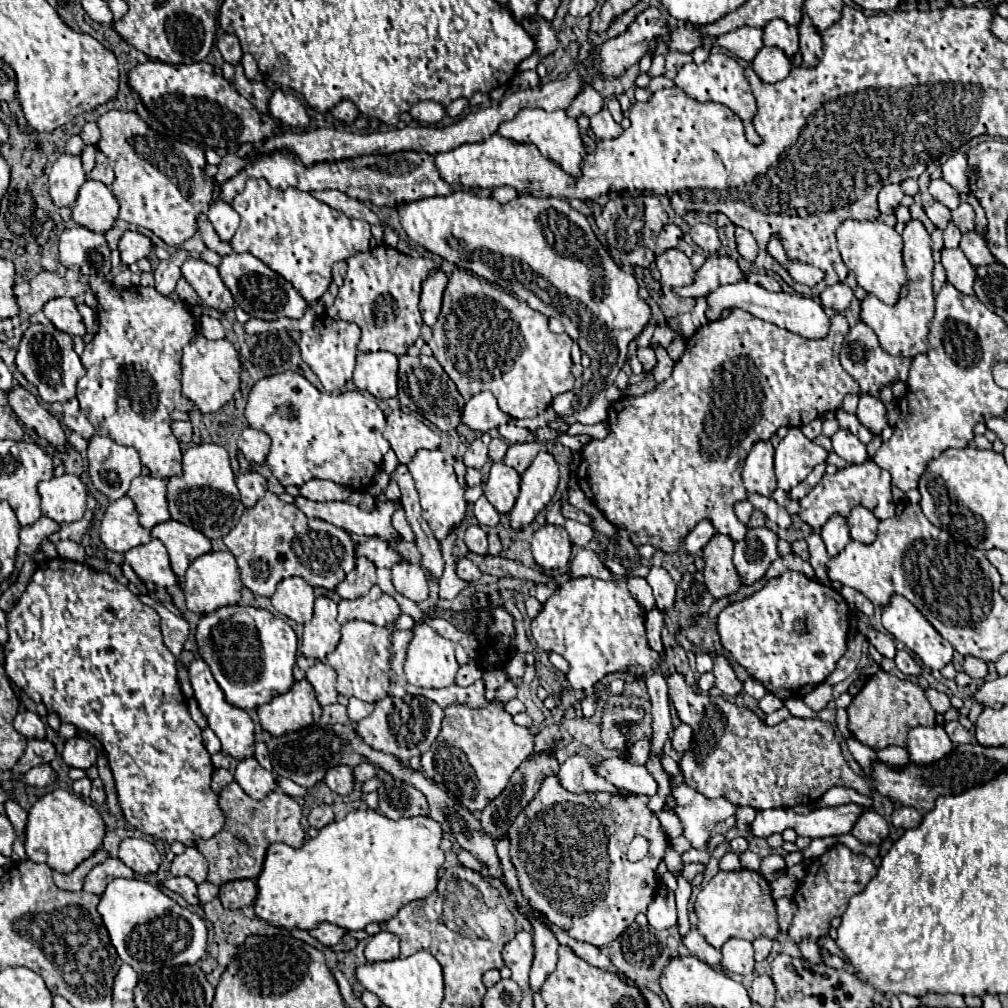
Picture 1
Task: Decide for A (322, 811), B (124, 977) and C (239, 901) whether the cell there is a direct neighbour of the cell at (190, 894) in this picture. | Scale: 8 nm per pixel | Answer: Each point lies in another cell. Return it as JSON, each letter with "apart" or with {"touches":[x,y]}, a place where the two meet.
{"A":"apart","B":"apart","C":"apart"}

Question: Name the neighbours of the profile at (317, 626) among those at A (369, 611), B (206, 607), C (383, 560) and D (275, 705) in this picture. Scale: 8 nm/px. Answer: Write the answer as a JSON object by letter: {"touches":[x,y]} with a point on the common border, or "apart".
{"A":{"touches":[337,615]},"B":"apart","C":"apart","D":"apart"}

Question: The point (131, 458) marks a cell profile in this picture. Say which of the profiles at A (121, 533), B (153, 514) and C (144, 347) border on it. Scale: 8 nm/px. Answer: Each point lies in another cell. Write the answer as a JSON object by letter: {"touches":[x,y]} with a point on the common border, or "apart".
{"A":{"touches":[118,498]},"B":{"touches":[131,481]},"C":{"touches":[125,446]}}

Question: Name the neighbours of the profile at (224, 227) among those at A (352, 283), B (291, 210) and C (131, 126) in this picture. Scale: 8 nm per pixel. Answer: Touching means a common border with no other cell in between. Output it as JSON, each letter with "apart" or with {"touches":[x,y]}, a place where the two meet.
{"A":"apart","B":{"touches":[239,223]},"C":{"touches":[209,205]}}

